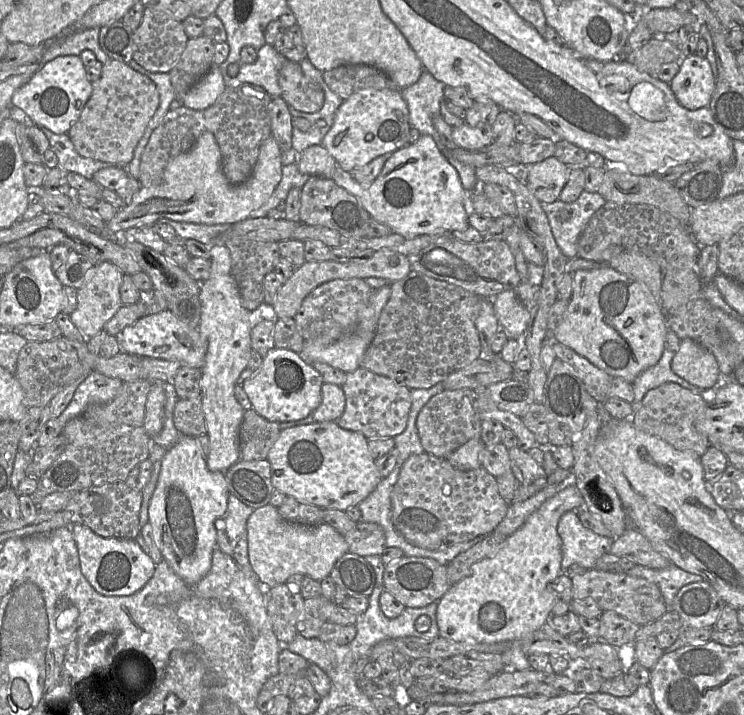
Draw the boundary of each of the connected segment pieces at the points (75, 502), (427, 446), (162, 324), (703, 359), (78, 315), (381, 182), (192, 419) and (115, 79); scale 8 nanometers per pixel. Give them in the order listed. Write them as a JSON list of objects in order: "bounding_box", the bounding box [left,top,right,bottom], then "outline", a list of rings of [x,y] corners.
[{"bounding_box":[63,482,141,539],"outline":[[[117,482],[75,492],[63,510],[70,514],[70,523],[85,526],[101,537],[135,539],[140,532],[141,504],[141,491]]]},{"bounding_box":[416,389,481,459],"outline":[[[471,389],[441,391],[422,407],[416,420],[417,432],[424,451],[444,459],[470,439],[480,437],[481,426],[476,392]]]},{"bounding_box":[116,309,207,369],"outline":[[[168,309],[147,314],[116,335],[120,351],[140,357],[178,361],[184,367],[202,369],[207,353],[207,341],[198,329],[192,329]]]},{"bounding_box":[671,338,720,389],"outline":[[[690,338],[681,340],[671,367],[676,375],[700,389],[712,388],[720,373],[715,356]]]},{"bounding_box":[70,262,124,338],"outline":[[[101,262],[90,271],[90,278],[77,290],[77,308],[70,315],[81,333],[91,338],[123,305],[120,287],[124,273],[110,262]]]},{"bounding_box":[331,135,472,238],"outline":[[[421,135],[416,143],[406,145],[390,154],[382,171],[369,187],[359,184],[350,172],[339,166],[336,167],[331,179],[354,195],[371,218],[388,226],[392,233],[400,234],[405,238],[439,232],[463,231],[469,227],[468,216],[472,213],[471,192],[463,188],[457,170],[448,162],[429,135]]]},{"bounding_box":[173,396,207,437],"outline":[[[201,396],[179,399],[174,407],[173,422],[182,436],[198,437],[207,434]]]},{"bounding_box":[67,59,159,167],"outline":[[[112,59],[103,64],[100,78],[92,85],[91,97],[67,134],[81,156],[126,167],[159,107],[157,86],[129,64]]]}]

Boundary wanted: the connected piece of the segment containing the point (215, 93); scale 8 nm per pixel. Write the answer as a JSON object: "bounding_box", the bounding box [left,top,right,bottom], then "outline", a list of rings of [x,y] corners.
{"bounding_box":[183,65,226,110],"outline":[[[213,65],[187,92],[183,105],[203,110],[212,106],[225,90],[226,86],[219,65]]]}

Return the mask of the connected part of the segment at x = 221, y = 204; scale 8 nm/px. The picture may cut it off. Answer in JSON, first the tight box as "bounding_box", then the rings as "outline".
{"bounding_box":[107,133,282,237],"outline":[[[202,133],[187,151],[176,156],[166,167],[158,184],[141,187],[132,202],[119,209],[115,217],[107,222],[109,230],[120,237],[122,233],[133,227],[152,226],[161,218],[179,222],[196,224],[235,224],[250,216],[253,210],[261,207],[273,194],[282,178],[281,150],[273,135],[261,145],[258,160],[251,176],[241,184],[230,183],[222,170],[222,158],[219,145],[213,133]]]}

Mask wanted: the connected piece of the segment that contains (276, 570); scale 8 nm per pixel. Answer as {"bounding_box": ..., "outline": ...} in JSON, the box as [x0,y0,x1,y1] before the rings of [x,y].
{"bounding_box":[247,504,349,589],"outline":[[[267,504],[255,509],[247,521],[249,562],[259,583],[266,589],[286,584],[293,574],[301,574],[321,582],[329,576],[335,563],[349,552],[344,536],[334,527],[321,523],[303,525],[284,520],[277,507]]]}

